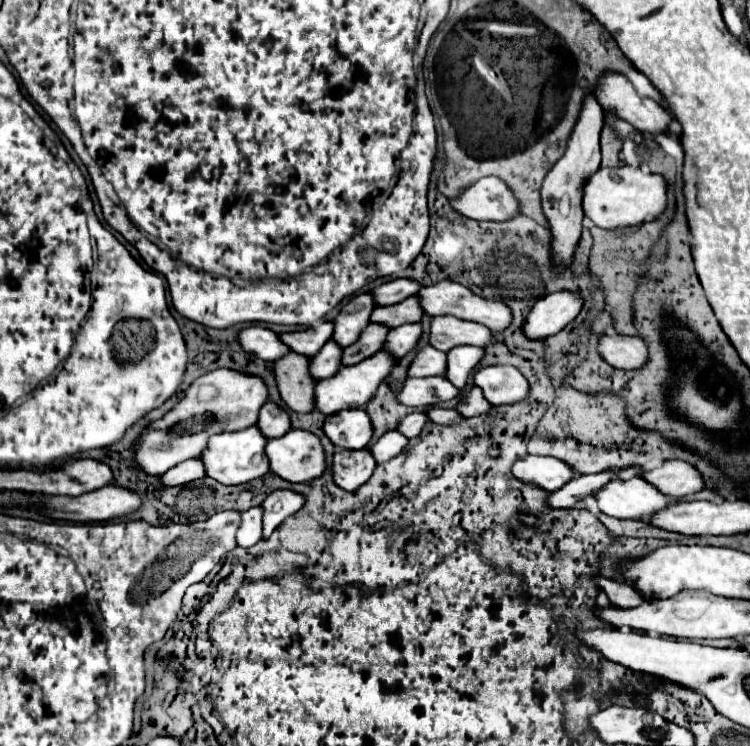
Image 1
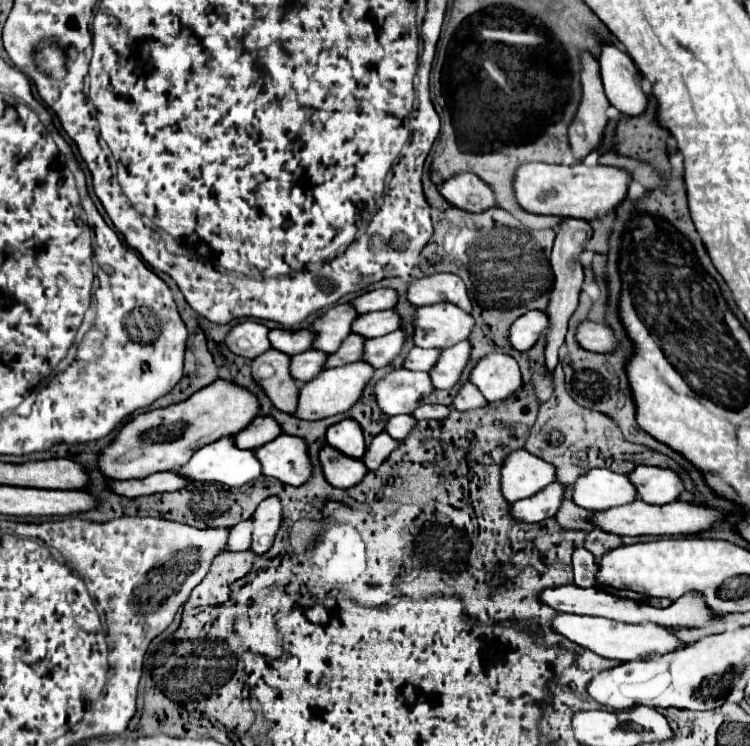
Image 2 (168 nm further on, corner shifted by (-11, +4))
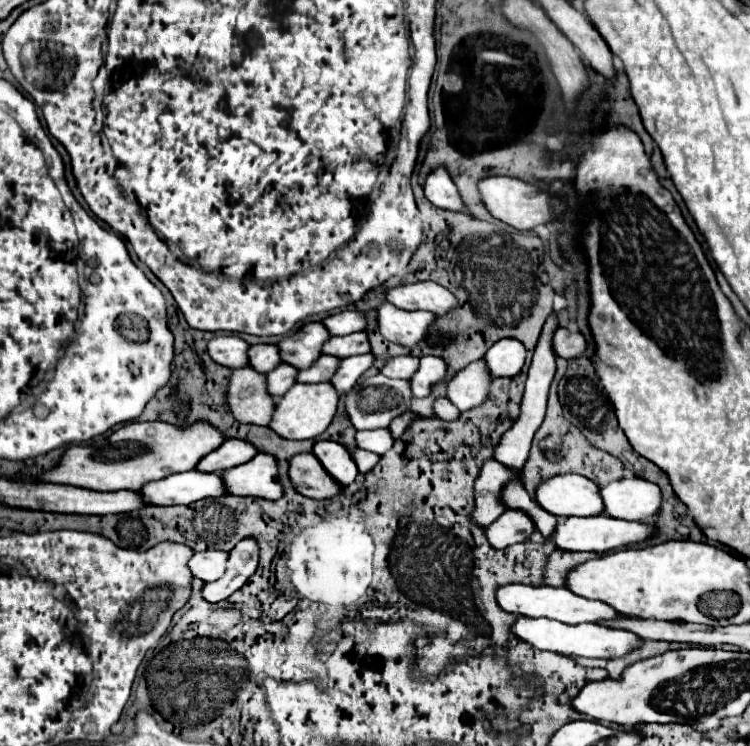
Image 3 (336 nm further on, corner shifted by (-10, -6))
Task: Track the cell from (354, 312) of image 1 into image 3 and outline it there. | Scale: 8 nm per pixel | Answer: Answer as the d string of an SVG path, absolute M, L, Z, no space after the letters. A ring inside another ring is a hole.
M307 323L297 333L283 339L279 349L285 363L299 369L309 369L321 357L321 349L329 339L331 333L323 323Z

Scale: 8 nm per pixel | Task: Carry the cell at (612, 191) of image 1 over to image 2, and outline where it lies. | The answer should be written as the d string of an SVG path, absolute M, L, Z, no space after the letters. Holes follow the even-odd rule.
M526 163L516 169L514 195L518 205L536 215L556 215L574 219L594 219L612 211L624 197L630 185L630 175L616 167L586 167L578 163L576 167L566 165L546 165L546 163Z

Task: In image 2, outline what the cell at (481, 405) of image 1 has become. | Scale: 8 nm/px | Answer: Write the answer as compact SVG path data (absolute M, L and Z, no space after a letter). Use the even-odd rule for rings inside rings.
M464 383L458 391L458 395L454 397L452 401L452 407L456 411L470 411L470 409L476 409L476 407L484 407L488 405L486 399L482 397L482 393L478 393L478 389L470 383Z

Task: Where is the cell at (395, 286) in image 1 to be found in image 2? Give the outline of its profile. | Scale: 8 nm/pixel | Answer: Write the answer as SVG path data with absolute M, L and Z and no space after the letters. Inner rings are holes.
M376 289L370 293L364 293L350 301L350 305L356 309L358 315L372 313L372 311L384 311L384 309L394 309L396 305L396 291L394 289Z

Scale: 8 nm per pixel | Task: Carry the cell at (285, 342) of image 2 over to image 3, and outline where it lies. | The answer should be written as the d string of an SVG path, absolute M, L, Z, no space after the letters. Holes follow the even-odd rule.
M253 345L249 351L249 359L251 359L251 367L263 373L273 371L283 361L277 345Z

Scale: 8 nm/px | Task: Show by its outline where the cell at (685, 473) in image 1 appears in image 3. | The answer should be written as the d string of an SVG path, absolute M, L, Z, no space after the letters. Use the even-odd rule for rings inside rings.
M641 477L619 479L601 487L605 513L625 521L647 521L659 511L663 495L661 489Z

